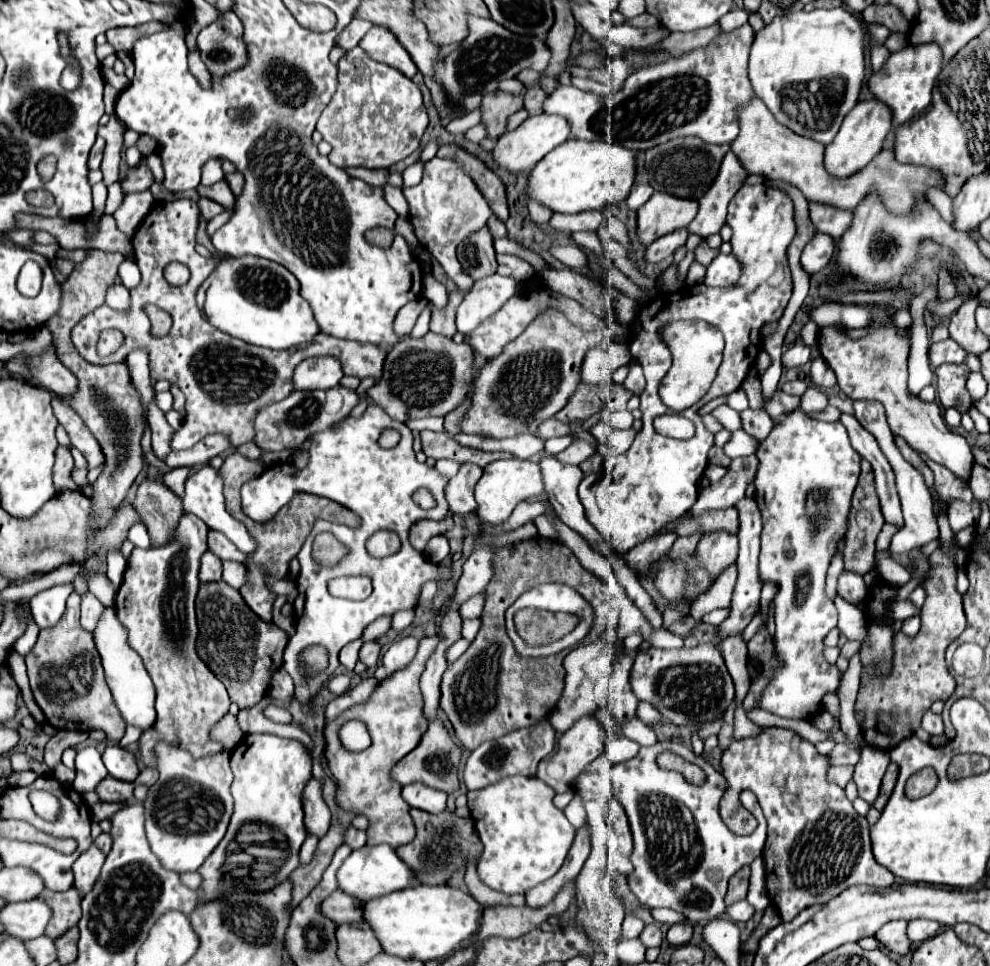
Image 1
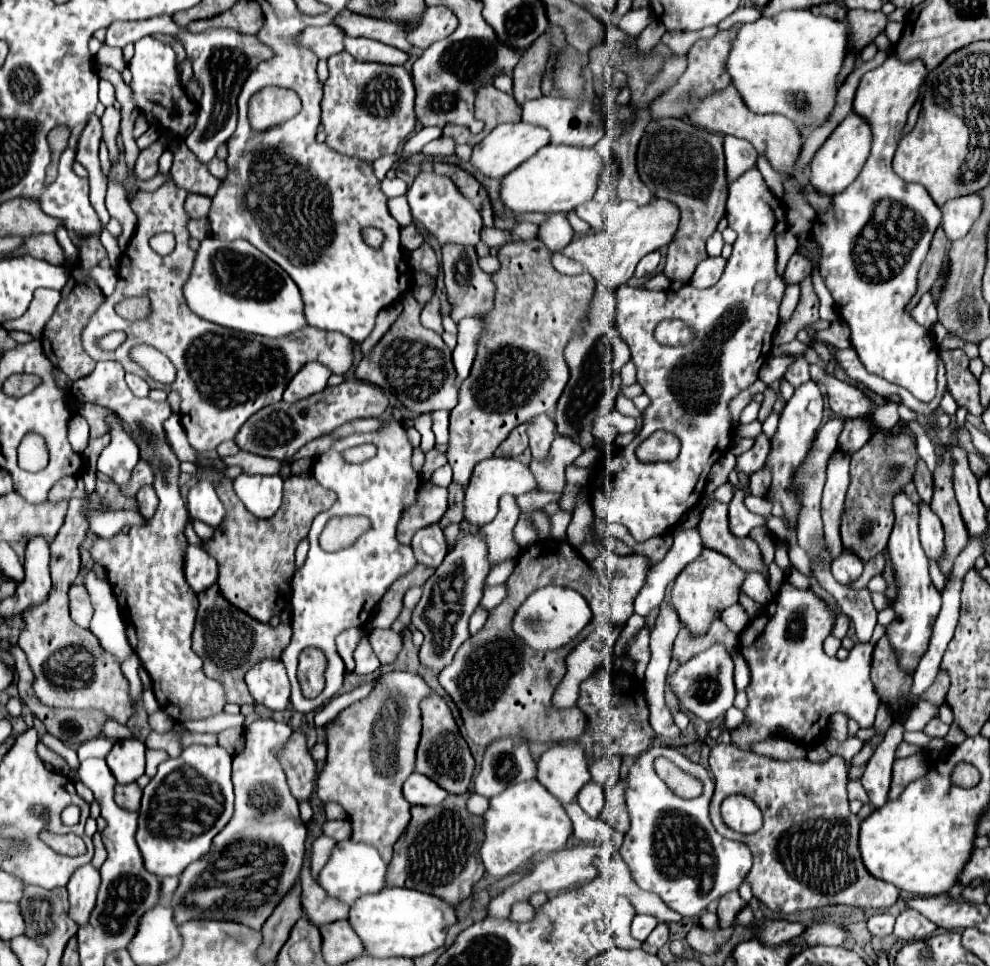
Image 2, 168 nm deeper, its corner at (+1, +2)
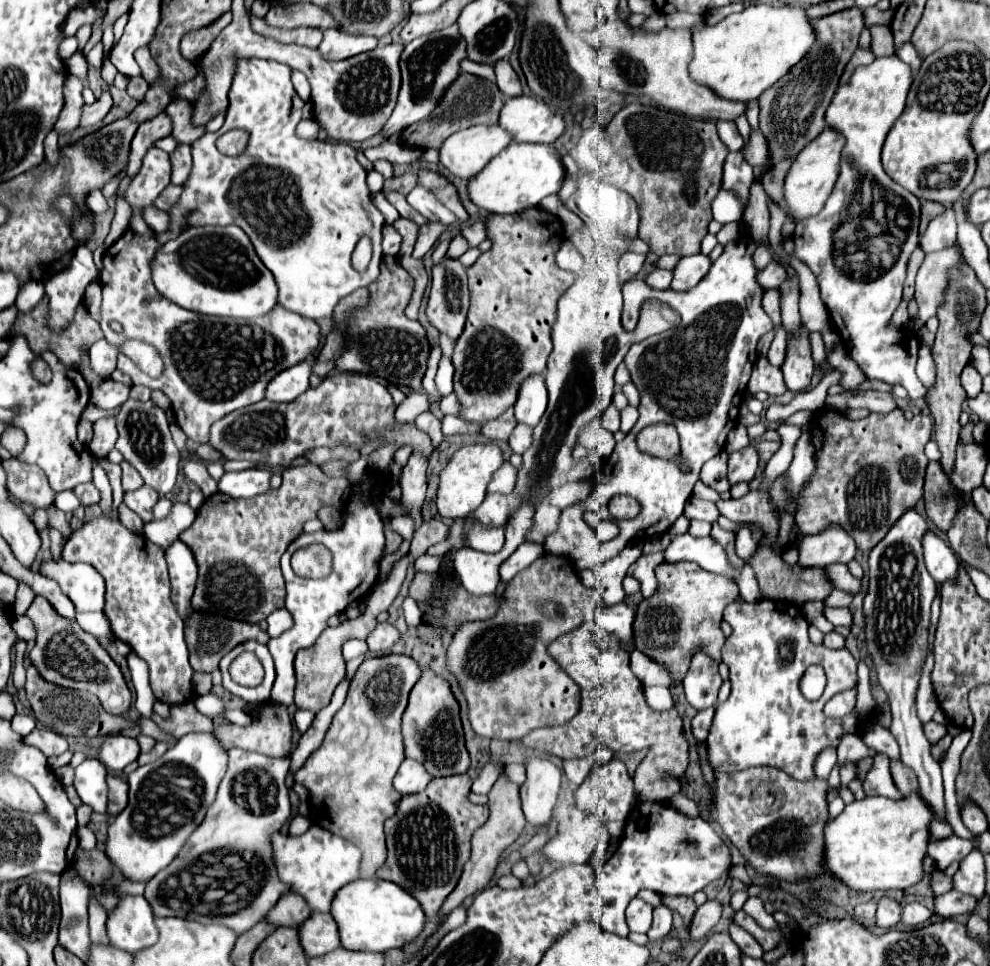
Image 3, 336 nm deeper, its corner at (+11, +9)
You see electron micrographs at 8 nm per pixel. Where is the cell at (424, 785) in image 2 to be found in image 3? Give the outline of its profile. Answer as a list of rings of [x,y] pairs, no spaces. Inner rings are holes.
[[[404,759],[398,773],[396,773],[396,777],[394,777],[394,787],[402,795],[420,793],[420,791],[426,789],[430,779],[432,779],[432,775],[426,773],[424,765],[420,765],[418,761],[412,761],[412,759]]]

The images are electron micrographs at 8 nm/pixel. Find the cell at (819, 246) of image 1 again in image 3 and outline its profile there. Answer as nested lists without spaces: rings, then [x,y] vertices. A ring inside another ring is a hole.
[[[770,263],[762,271],[756,273],[756,281],[764,291],[778,289],[786,281],[786,269],[780,263]]]

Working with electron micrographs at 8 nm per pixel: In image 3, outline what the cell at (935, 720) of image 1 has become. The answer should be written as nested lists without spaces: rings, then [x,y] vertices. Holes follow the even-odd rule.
[[[930,721],[930,723],[924,725],[924,733],[926,733],[926,737],[928,737],[930,743],[938,743],[938,741],[946,735],[946,727],[944,727],[944,725],[938,725],[938,723],[934,723],[934,721]]]

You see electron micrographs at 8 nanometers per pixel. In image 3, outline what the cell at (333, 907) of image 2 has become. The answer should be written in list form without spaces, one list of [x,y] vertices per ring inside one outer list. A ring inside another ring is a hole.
[[[286,893],[280,897],[280,901],[266,913],[264,921],[274,927],[298,927],[310,917],[310,909],[302,897],[296,897],[296,893]]]

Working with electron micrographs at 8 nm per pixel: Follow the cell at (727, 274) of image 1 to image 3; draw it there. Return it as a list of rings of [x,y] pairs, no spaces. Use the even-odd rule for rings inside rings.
[[[702,253],[682,257],[678,261],[678,265],[672,269],[674,277],[672,277],[670,287],[674,291],[688,291],[702,281],[702,277],[708,273],[708,269],[710,269],[710,259]]]

